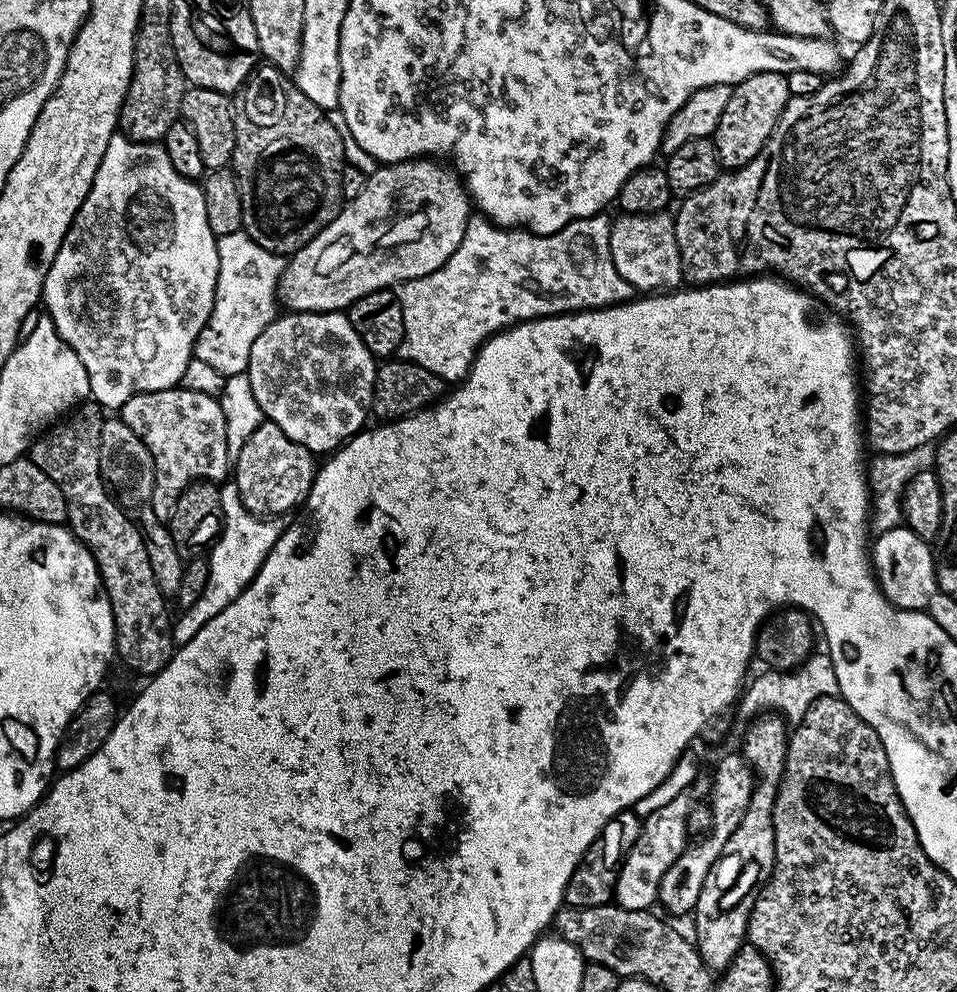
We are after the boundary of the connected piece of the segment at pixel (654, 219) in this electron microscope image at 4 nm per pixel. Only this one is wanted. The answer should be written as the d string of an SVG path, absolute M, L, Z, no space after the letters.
M665 210L654 214L620 214L617 217L617 220L611 221L610 258L618 274L622 274L622 278L626 278L632 289L640 294L663 294L669 290L679 289L684 280L684 271L682 258L678 254L676 221L673 213Z

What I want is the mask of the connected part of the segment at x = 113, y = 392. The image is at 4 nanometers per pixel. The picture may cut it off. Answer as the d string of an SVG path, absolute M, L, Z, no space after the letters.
M123 134L110 138L110 146L106 146L106 154L98 166L98 174L94 174L94 182L90 186L90 194L82 202L78 214L73 218L70 230L46 274L43 311L54 322L58 334L78 354L78 362L86 366L86 374L90 382L90 396L101 409L118 410L131 396L140 392L157 392L167 388L175 388L184 379L187 368L194 359L196 339L206 326L210 314L214 310L216 283L218 282L218 246L217 237L210 230L210 222L206 222L206 198L204 189L197 181L188 180L178 170L174 170L174 162L170 162L170 154L166 154L163 143L143 144Z

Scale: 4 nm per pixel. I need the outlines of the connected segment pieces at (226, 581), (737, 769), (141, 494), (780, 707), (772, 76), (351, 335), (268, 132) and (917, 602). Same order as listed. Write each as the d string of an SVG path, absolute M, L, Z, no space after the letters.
M224 486L220 488L220 497L222 498L222 510L224 511L224 529L220 531L220 536L216 543L212 545L207 553L208 577L206 578L206 590L202 590L202 598L194 602L194 606L183 609L175 617L172 625L172 639L177 645L190 642L210 618L222 614L246 586L258 574L262 562L270 554L274 542L283 534L286 527L285 521L280 518L261 518L254 513L246 511L240 501L240 495L235 486Z
M739 751L732 752L717 762L716 769L712 772L712 808L710 808L712 825L703 836L689 843L674 862L674 866L670 866L666 874L662 874L658 904L669 912L667 913L669 917L684 916L687 912L689 915L695 909L698 894L702 894L702 882L706 882L706 874L710 874L714 862L718 862L722 846L730 842L730 834L734 834L738 822L742 820L742 814L746 814L746 806L750 806L750 798L756 789L757 779L756 773L752 771L752 765Z
M119 418L105 419L100 431L100 477L104 486L114 497L116 505L130 518L144 537L146 554L150 558L150 570L154 570L154 582L158 582L158 590L165 597L175 597L176 591L182 586L185 557L178 554L174 546L174 538L168 532L165 521L154 514L152 491L156 485L156 467L150 450L146 450L146 442L126 426Z
M814 652L791 672L782 672L776 669L763 669L753 681L745 687L739 697L736 711L742 724L754 720L761 712L773 712L783 716L783 719L792 726L800 724L806 710L820 697L837 696L840 693L837 675L834 674L833 660L826 652Z
M756 72L733 87L714 133L716 153L725 169L743 168L756 157L776 129L789 95L788 78L782 72Z
M288 312L277 315L275 320L258 334L250 346L247 376L265 417L276 424L294 442L306 446L314 454L331 454L341 444L352 439L365 427L364 419L370 416L372 397L376 386L377 357L366 350L358 330L343 312Z
M271 66L257 67L251 79L239 89L234 100L234 111L236 113L234 118L234 154L232 155L230 171L236 176L238 194L242 198L242 230L250 238L254 238L254 242L258 242L258 246L262 246L262 250L270 250L285 258L291 257L293 252L302 250L302 246L306 246L306 242L310 242L321 230L330 226L330 222L334 222L334 218L345 203L342 182L344 181L346 161L342 150L342 138L338 138L338 130L334 130L334 126L330 126L327 111L315 105L306 94L300 92L300 89L285 73Z
M907 526L881 532L871 545L870 559L876 574L876 582L880 586L880 593L894 607L913 610L927 609L929 602L938 591L936 561L929 541L918 538L918 534L914 534Z

